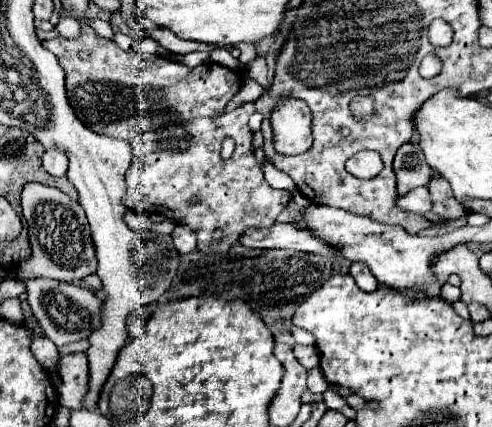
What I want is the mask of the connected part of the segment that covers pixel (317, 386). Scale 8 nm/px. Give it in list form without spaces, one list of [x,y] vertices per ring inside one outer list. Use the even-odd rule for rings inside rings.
[[[319,366],[311,368],[311,370],[309,370],[309,378],[307,378],[307,388],[309,388],[313,394],[321,394],[321,392],[327,390],[327,386],[329,386],[329,382],[325,380],[321,368],[319,368]]]

